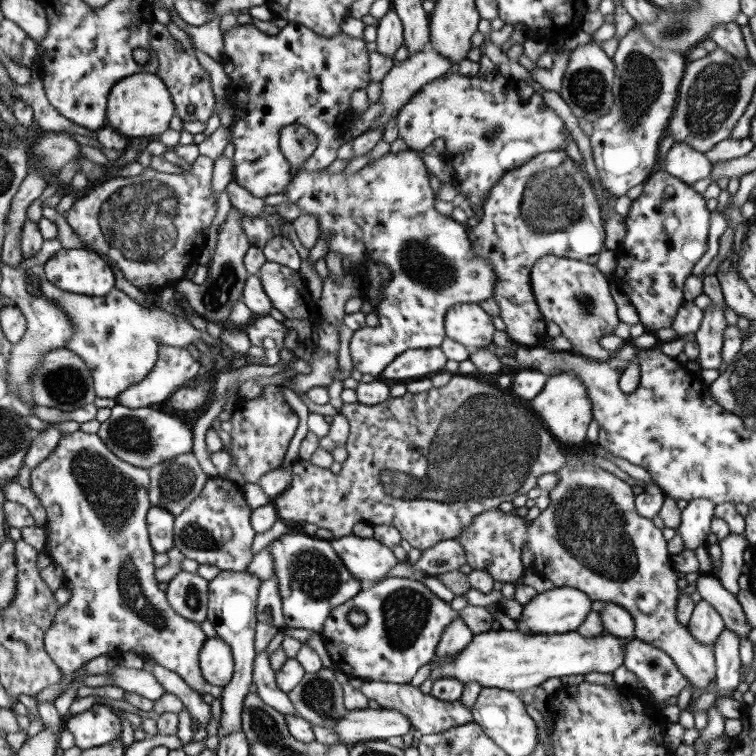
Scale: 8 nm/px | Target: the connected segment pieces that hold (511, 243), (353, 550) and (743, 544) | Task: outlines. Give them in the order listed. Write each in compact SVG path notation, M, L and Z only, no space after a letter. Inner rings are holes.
M549 150L529 158L523 166L505 171L503 176L490 188L482 204L479 223L468 227L467 236L471 252L481 256L495 270L495 285L491 298L499 306L499 315L505 324L505 334L518 347L537 347L545 340L545 321L541 316L535 298L531 292L529 273L538 258L547 255L586 260L588 256L603 251L605 232L599 217L600 207L594 198L594 190L588 176L582 172L576 162L571 160L565 150Z
M351 534L329 542L347 572L364 585L384 579L397 564L391 550L373 538L358 538Z
M727 534L717 543L721 549L719 570L714 574L721 586L727 592L737 595L740 592L737 586L737 578L742 574L740 568L743 565L742 554L749 548L749 543L744 534Z

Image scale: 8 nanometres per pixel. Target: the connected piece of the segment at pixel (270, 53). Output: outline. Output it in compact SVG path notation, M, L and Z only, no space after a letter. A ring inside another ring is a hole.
M287 22L285 26L278 30L275 35L267 35L261 31L259 31L252 23L236 23L231 26L228 30L223 31L223 50L221 52L221 58L219 59L219 63L221 64L221 68L225 71L225 75L227 75L227 79L229 79L229 87L233 88L233 118L234 120L231 122L231 135L229 134L231 143L233 145L233 180L239 185L245 188L251 196L254 198L263 199L268 194L279 194L283 193L285 190L285 186L291 182L291 176L295 174L295 169L291 169L291 165L287 163L283 154L279 150L278 146L278 136L281 128L287 125L301 125L307 128L307 130L311 131L316 138L317 146L314 151L309 155L309 158L303 161L303 165L301 165L301 170L315 170L316 172L320 172L325 169L333 160L336 158L337 148L340 146L338 143L338 138L341 138L342 134L347 130L350 125L350 121L353 120L353 112L354 110L349 106L349 99L351 98L351 93L355 92L355 90L364 89L369 84L369 64L368 64L368 50L365 46L365 41L361 38L351 38L351 36L347 36L347 34L343 32L339 32L339 34L335 34L335 36L331 36L331 38L325 38L325 36L316 35L314 32L311 32L305 26L301 26L299 23L295 22Z

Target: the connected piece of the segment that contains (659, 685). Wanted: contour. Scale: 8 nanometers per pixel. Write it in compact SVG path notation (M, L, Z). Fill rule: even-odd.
M632 637L625 642L622 665L633 672L639 685L650 693L653 708L661 706L661 702L677 696L685 688L694 690L665 652L637 638Z

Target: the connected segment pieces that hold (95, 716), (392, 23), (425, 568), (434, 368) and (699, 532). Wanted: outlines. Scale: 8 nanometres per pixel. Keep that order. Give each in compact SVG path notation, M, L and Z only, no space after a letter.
M100 703L92 704L85 712L71 715L66 722L74 745L81 750L101 746L121 734L120 718Z
M392 8L378 20L376 26L376 44L375 51L378 54L391 58L395 54L395 50L403 45L402 39L402 24L399 17Z
M455 539L441 540L434 546L431 546L428 550L425 550L419 556L419 559L413 564L409 564L411 570L421 572L425 576L427 575L440 575L444 572L457 571L459 566L466 563L466 555L461 547L461 544Z
M439 347L405 350L385 366L377 379L388 383L406 383L428 378L441 372L446 360Z
M707 498L687 501L680 511L679 526L674 529L681 536L684 549L693 551L705 542L706 535L710 533L715 505Z

